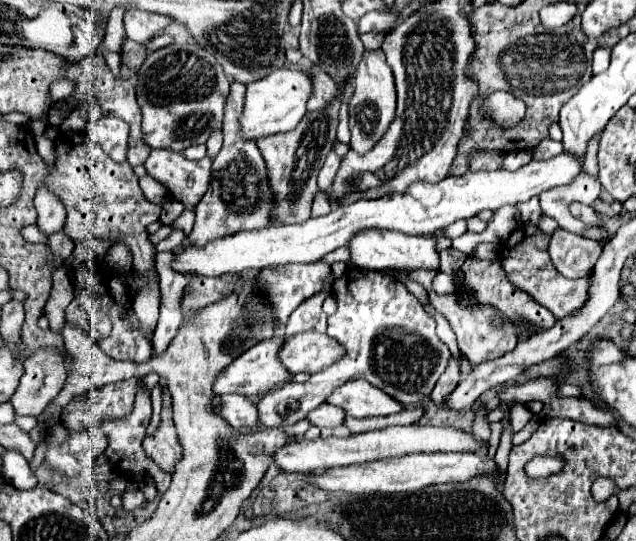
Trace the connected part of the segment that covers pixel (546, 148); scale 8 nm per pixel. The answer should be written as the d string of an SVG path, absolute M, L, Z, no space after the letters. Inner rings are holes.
M541 141L535 147L535 159L551 159L555 155L559 155L563 151L563 143L561 141Z

